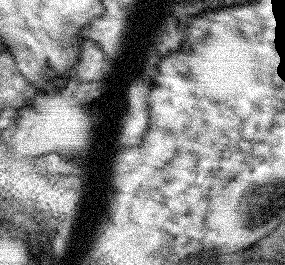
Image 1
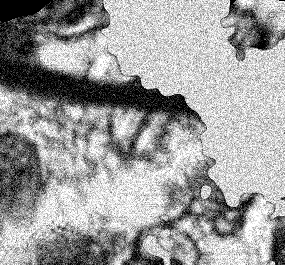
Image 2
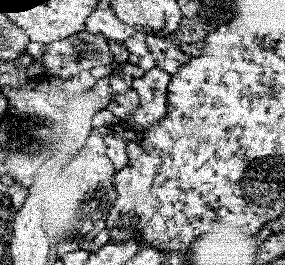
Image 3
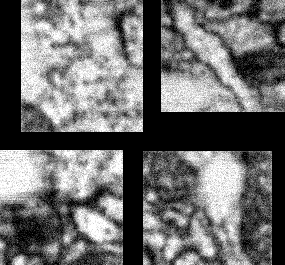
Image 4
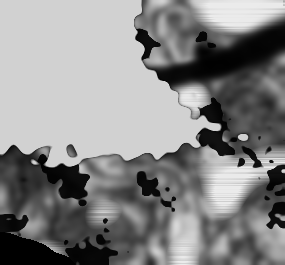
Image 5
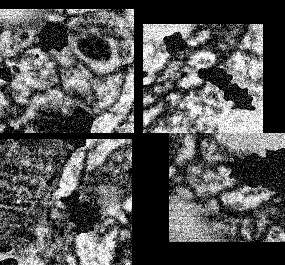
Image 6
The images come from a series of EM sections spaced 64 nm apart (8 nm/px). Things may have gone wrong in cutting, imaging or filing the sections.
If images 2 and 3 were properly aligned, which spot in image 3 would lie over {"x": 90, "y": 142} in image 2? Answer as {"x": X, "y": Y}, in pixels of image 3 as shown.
{"x": 183, "y": 145}

